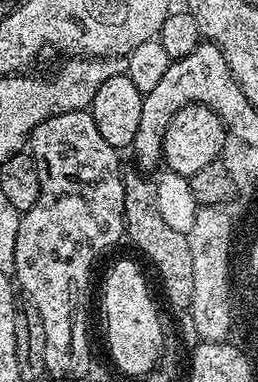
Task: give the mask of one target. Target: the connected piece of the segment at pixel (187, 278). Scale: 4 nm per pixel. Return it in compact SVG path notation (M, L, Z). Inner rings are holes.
M128 174L123 185L125 189L123 222L126 238L128 240L131 238L132 245L155 266L168 301L175 307L190 308L193 301L193 253L189 249L187 236L177 233L177 229L171 228L162 219L154 182L142 174L134 174L131 176Z

